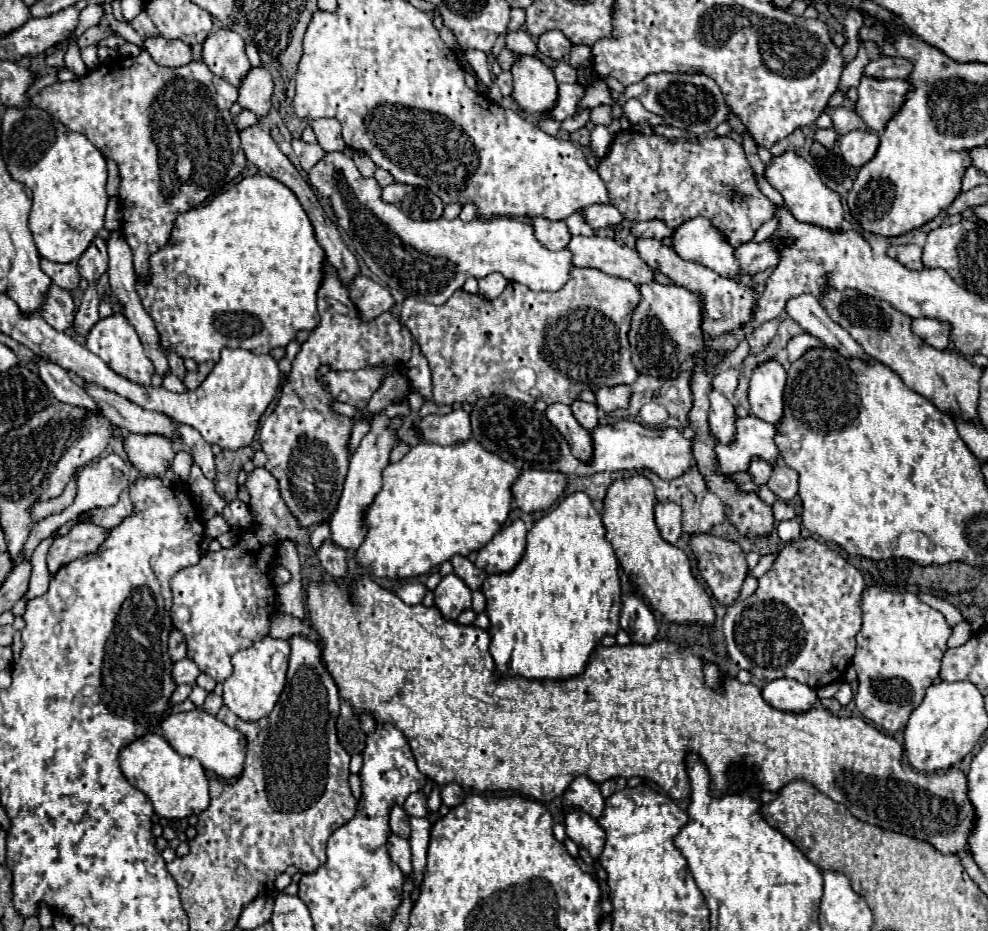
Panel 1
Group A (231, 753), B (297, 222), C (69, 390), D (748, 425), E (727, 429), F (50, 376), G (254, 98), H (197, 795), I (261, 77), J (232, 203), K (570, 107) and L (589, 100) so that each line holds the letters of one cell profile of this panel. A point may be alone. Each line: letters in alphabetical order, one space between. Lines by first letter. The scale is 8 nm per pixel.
A
B J
C F
D
E
G I
H
K
L

